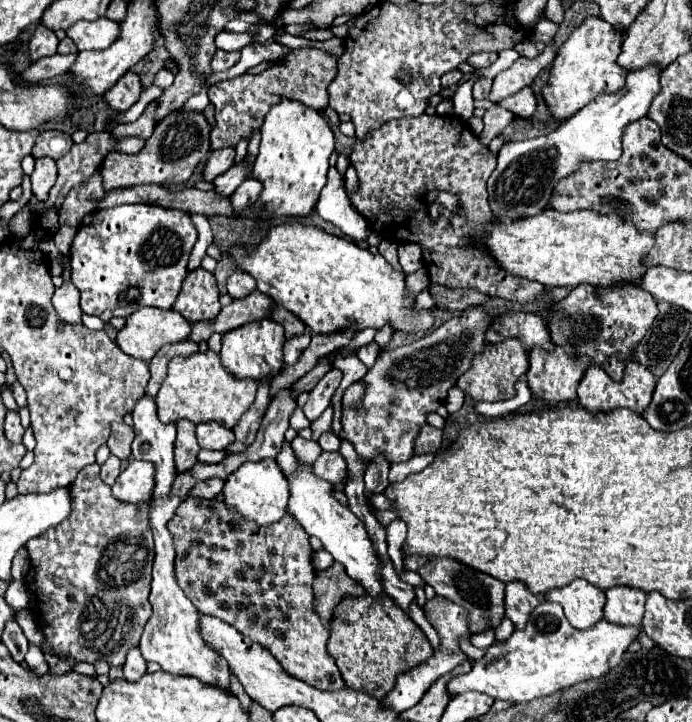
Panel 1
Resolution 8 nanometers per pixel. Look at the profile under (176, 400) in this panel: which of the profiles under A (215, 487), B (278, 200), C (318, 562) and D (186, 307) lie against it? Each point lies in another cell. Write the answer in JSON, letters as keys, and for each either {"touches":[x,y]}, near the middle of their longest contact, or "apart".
{"A":"apart","B":"apart","C":"apart","D":"apart"}

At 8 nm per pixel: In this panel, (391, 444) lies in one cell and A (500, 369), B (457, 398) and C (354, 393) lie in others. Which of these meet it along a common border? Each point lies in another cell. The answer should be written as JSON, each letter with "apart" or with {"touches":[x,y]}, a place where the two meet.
{"A":{"touches":[471,365]},"B":{"touches":[447,393]},"C":{"touches":[361,398]}}

